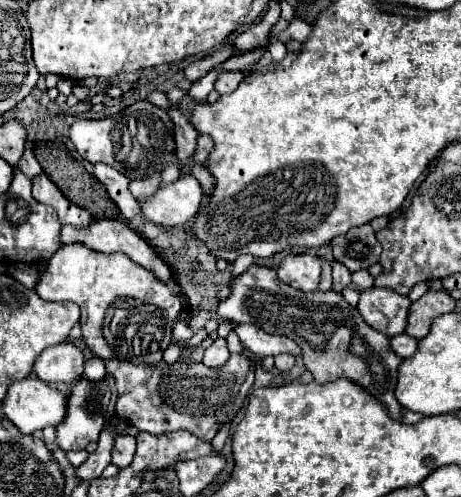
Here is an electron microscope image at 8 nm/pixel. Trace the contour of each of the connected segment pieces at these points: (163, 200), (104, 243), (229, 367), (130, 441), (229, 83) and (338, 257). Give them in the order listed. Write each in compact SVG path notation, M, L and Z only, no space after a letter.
M181 175L175 183L161 185L151 197L139 199L141 213L147 221L163 227L195 221L203 189L193 175Z
M97 219L91 225L87 225L87 229L75 229L71 225L65 225L61 229L61 241L63 243L81 243L93 251L103 251L103 253L113 253L113 251L121 251L125 253L129 259L133 259L135 263L139 263L141 267L153 271L163 283L167 283L171 279L171 271L169 267L161 261L161 257L157 257L157 253L135 233L131 231L125 223L121 221L113 221L113 219Z
M231 355L219 369L209 369L191 359L179 359L171 365L161 361L147 367L111 359L105 361L105 369L117 383L119 397L115 415L119 419L151 435L185 429L197 435L201 441L211 441L223 425L235 419L255 379L253 361L245 355Z
M129 435L115 437L113 449L111 449L111 463L123 469L133 461L133 455L135 455L135 437L129 437Z
M227 71L227 73L221 73L221 75L217 77L217 81L215 81L215 91L217 91L219 95L233 93L233 91L239 87L241 79L243 79L243 73L241 73L241 71Z
M369 223L349 229L345 235L333 237L331 247L335 261L343 263L349 271L369 269L381 255L381 243L375 239L375 231Z

